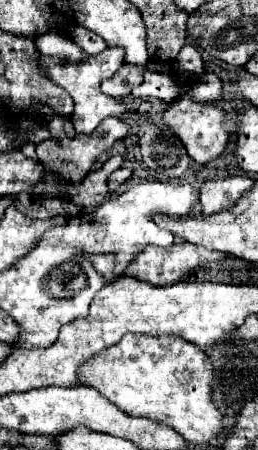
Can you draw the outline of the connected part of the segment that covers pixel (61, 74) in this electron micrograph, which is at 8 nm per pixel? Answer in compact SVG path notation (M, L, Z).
M107 48L99 56L89 56L85 64L53 64L53 60L45 60L45 56L41 56L41 66L45 68L45 74L51 76L55 84L61 84L77 104L77 110L71 114L71 122L79 134L91 134L99 126L99 122L109 116L115 116L115 118L129 116L127 106L119 98L107 96L101 90L101 82L111 78L123 66L123 56L125 52L121 52L121 48Z

